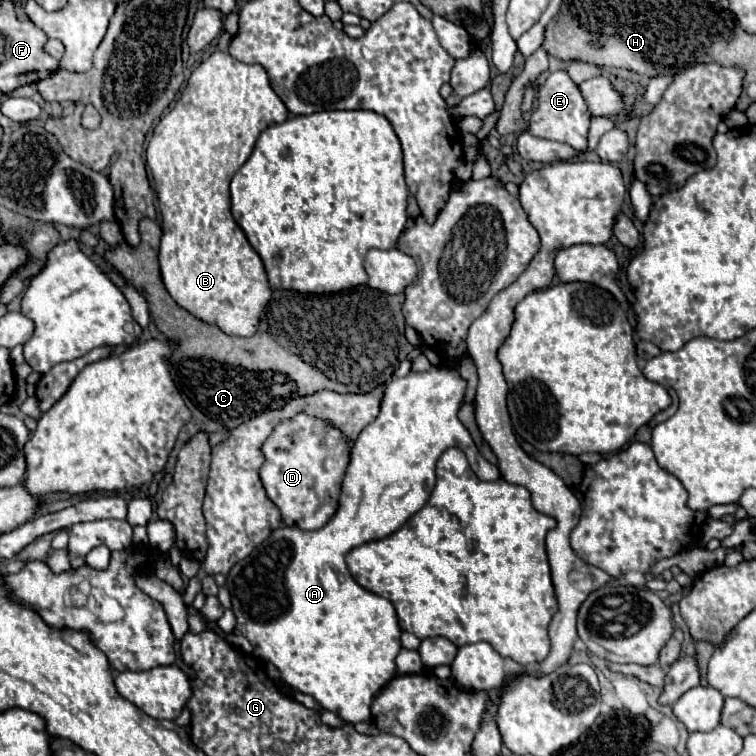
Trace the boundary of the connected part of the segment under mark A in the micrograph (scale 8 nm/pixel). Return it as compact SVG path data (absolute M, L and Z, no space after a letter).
M443 366L439 368L431 368L429 372L409 372L407 376L403 378L397 378L397 380L391 380L389 386L385 388L385 396L383 396L383 402L381 402L381 412L379 416L375 418L375 422L371 422L367 428L363 428L363 432L359 434L359 438L355 440L353 448L351 448L351 460L349 460L349 466L345 470L345 478L343 478L343 484L341 484L341 494L339 494L339 504L337 504L337 512L333 514L333 518L319 530L313 530L313 532L303 532L299 528L289 528L289 526L281 526L279 530L275 530L261 546L257 546L245 560L237 562L231 572L227 574L227 588L231 592L231 610L237 618L237 630L251 642L253 650L257 656L273 662L279 672L281 672L281 678L293 686L295 690L303 692L303 694L311 694L325 710L331 710L331 712L337 712L337 716L341 720L345 720L349 724L357 724L363 722L363 720L369 720L371 718L371 702L375 698L375 694L395 676L395 656L397 652L401 650L401 642L399 642L399 636L401 636L401 628L399 628L399 622L397 622L397 614L395 614L395 608L393 604L383 598L383 596L377 596L373 592L367 592L365 588L361 588L353 576L349 574L347 566L345 566L345 556L349 550L353 550L355 546L361 546L365 542L371 542L371 540L379 540L379 538L385 538L389 534L393 534L397 528L401 528L401 524L405 524L405 520L409 520L409 516L413 516L413 512L417 512L417 508L421 508L421 504L425 504L425 500L429 498L429 492L433 490L433 484L435 484L435 462L437 458L443 454L443 450L451 448L451 446L457 446L457 448L463 448L467 460L469 460L469 466L473 468L473 472L477 472L477 476L481 476L481 480L497 480L499 478L499 470L497 466L489 464L481 454L479 450L475 448L467 428L459 422L457 418L457 410L463 402L463 392L465 392L465 380L461 380L459 372L453 368L453 370L447 370Z

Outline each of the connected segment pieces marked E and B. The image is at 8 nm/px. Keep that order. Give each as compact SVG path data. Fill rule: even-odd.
M565 70L551 72L537 92L537 108L531 114L529 132L537 138L565 142L565 144L583 152L587 146L589 120L591 120L591 112L589 112L583 96L581 96L579 86L571 80L571 76Z
M213 52L193 70L179 102L159 120L145 151L146 166L153 172L161 210L163 236L159 266L163 284L181 308L221 328L229 336L253 336L259 316L273 294L259 254L251 248L243 230L231 216L229 180L253 152L259 134L271 124L285 122L287 116L289 112L269 86L263 66L241 64L227 52Z

